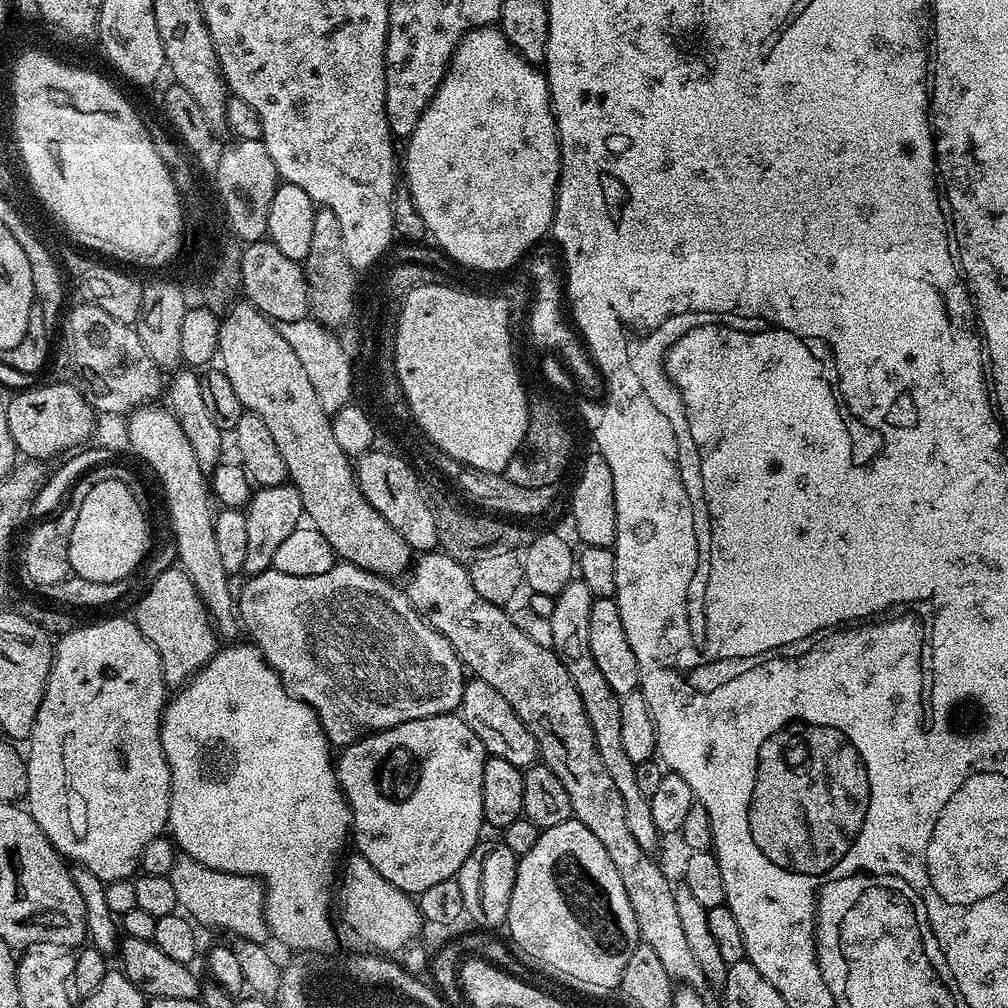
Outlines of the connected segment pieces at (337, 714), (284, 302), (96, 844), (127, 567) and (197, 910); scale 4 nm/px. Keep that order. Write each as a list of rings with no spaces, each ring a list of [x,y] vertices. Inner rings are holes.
[[[337,562],[333,568],[326,570],[326,574],[310,574],[299,576],[298,574],[282,574],[277,568],[271,567],[265,572],[259,572],[257,576],[249,576],[243,581],[245,584],[238,588],[236,610],[243,631],[248,632],[247,639],[255,644],[264,656],[264,660],[273,670],[280,675],[284,687],[289,689],[296,699],[309,704],[316,712],[320,724],[324,727],[324,733],[329,745],[347,746],[355,740],[361,740],[364,735],[379,732],[382,728],[393,728],[402,722],[410,722],[418,718],[430,718],[431,716],[447,716],[455,713],[462,702],[462,694],[466,683],[466,669],[454,646],[438,634],[425,622],[424,617],[416,611],[416,608],[408,600],[407,591],[403,587],[395,588],[391,579],[376,576],[372,572],[362,570],[353,564]]]
[[[267,238],[243,247],[239,285],[247,303],[274,322],[296,322],[309,315],[308,283],[301,263],[282,254]]]
[[[116,616],[113,620],[100,620],[97,624],[83,624],[81,623],[71,632],[59,637],[54,644],[48,685],[42,694],[42,702],[34,718],[32,734],[26,744],[28,747],[28,752],[26,751],[28,766],[26,807],[28,813],[34,818],[34,822],[38,822],[42,834],[46,834],[48,841],[55,846],[56,851],[64,857],[65,861],[90,870],[90,874],[98,874],[98,878],[105,882],[127,880],[139,869],[142,850],[146,850],[146,846],[154,842],[154,838],[165,835],[168,828],[172,783],[170,782],[170,766],[166,762],[166,754],[162,750],[160,741],[160,719],[164,716],[166,703],[164,671],[162,662],[158,658],[158,650],[154,650],[154,646],[150,646],[150,642],[142,634],[142,630],[138,630],[135,619],[123,620],[122,617]]]
[[[121,479],[98,482],[91,487],[82,506],[78,506],[78,518],[74,518],[74,530],[70,530],[68,561],[72,567],[71,575],[88,578],[93,582],[118,582],[128,580],[131,572],[144,560],[148,552],[148,520],[144,517],[141,501]]]
[[[180,854],[177,855],[168,877],[174,886],[177,905],[197,925],[209,924],[212,928],[221,928],[222,931],[236,936],[237,941],[245,940],[262,945],[269,943],[270,933],[264,913],[264,886],[255,876],[214,870],[194,858]]]

